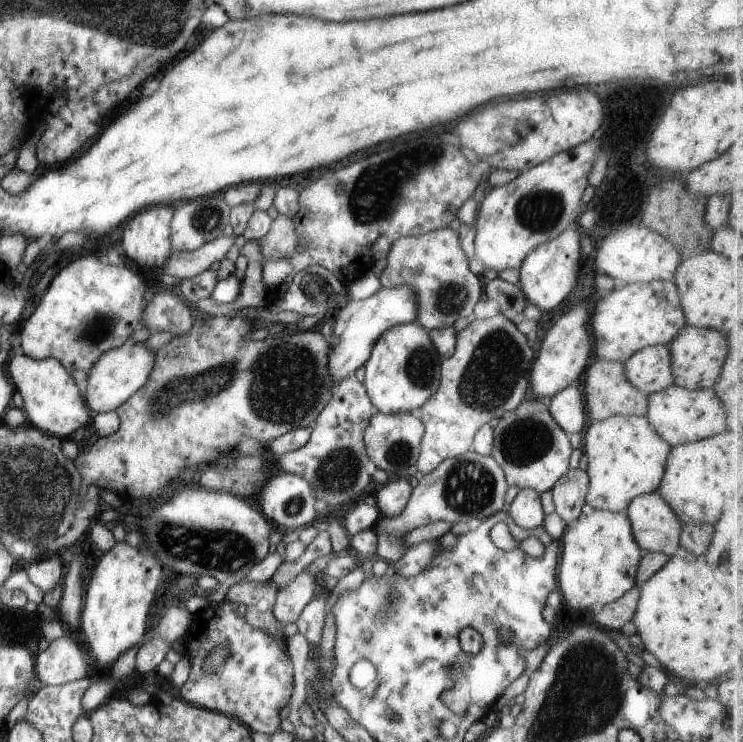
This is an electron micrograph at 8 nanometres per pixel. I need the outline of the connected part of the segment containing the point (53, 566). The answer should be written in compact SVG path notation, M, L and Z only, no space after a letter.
M56 554L25 566L28 578L38 588L41 588L44 594L54 587L60 586L59 582L62 581L66 572L66 565L62 563L61 559L60 554Z

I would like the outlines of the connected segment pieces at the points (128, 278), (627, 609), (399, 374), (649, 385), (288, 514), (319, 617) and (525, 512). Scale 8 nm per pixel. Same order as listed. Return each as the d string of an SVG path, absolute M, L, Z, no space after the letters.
M84 256L56 274L50 288L42 296L38 308L28 320L21 323L22 346L18 352L33 359L54 357L70 374L76 370L88 372L104 352L124 344L132 332L142 326L143 310L148 304L144 299L146 290L143 273L134 273L122 264L110 265L94 256Z
M634 585L618 600L595 610L594 620L609 631L620 631L626 622L633 620L639 601L639 587Z
M418 322L393 326L383 332L365 362L365 380L368 396L376 411L386 414L415 412L438 390L441 383L443 358L426 330Z
M667 345L645 346L623 365L626 378L647 395L660 392L675 382Z
M284 473L272 476L267 483L259 490L256 501L253 503L263 515L269 520L277 522L280 526L286 526L289 530L314 526L318 530L326 528L326 522L316 518L318 512L314 507L317 498L313 493L311 484L300 475Z
M319 590L321 595L313 598L302 609L300 616L295 620L298 630L311 644L311 648L320 648L322 644L322 628L324 628L324 619L326 617L326 604L330 592Z
M521 489L509 505L508 512L514 522L525 529L542 525L547 515L543 509L541 494L534 489Z

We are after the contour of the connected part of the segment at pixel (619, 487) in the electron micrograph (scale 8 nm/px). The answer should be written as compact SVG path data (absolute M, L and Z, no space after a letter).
M614 415L594 422L588 428L582 451L588 458L589 491L585 502L598 510L624 513L634 497L657 490L666 468L671 446L650 426L647 417Z

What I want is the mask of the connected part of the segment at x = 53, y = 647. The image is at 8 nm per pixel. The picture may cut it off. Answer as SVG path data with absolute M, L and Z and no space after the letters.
M68 633L50 642L44 651L38 651L34 657L36 680L44 687L63 685L87 676L86 656Z

